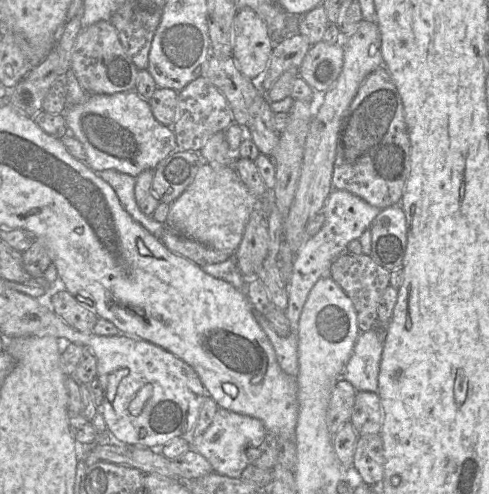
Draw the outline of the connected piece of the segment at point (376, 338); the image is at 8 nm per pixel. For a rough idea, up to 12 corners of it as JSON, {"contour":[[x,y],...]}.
{"contour":[[359,334],[342,373],[357,392],[377,393],[384,339]]}

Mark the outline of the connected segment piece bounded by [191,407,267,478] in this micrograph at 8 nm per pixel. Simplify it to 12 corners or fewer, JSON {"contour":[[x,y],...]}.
{"contour":[[218,407],[191,442],[213,472],[240,478],[267,430]]}

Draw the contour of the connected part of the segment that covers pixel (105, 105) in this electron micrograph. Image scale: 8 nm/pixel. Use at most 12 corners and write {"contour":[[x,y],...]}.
{"contour":[[136,90],[68,106],[95,172],[136,178],[177,149]]}

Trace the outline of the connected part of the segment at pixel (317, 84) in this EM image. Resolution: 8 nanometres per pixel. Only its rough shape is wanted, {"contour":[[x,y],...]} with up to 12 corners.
{"contour":[[341,43],[312,45],[299,76],[315,93],[336,83],[344,62]]}

